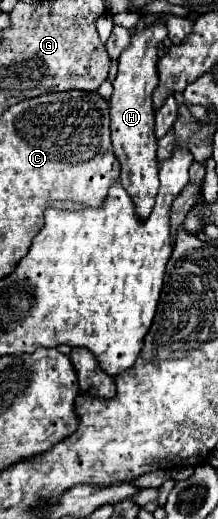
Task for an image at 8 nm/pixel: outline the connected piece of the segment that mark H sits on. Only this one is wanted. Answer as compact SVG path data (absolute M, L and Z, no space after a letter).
M161 20L145 30L137 30L131 36L131 46L119 58L119 72L113 82L113 96L109 100L111 112L111 140L115 156L121 164L121 186L129 192L137 216L147 218L159 188L159 162L157 162L157 138L153 132L155 112L151 94L157 88L157 46L167 38L167 28Z

